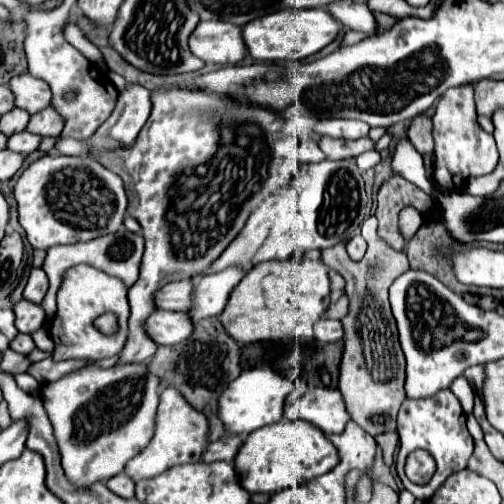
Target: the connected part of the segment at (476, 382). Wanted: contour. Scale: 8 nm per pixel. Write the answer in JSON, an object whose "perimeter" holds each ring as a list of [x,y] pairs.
{"perimeter":[[[484,365],[482,367],[468,367],[468,371],[464,371],[464,377],[472,383],[472,387],[482,393],[484,387]]]}

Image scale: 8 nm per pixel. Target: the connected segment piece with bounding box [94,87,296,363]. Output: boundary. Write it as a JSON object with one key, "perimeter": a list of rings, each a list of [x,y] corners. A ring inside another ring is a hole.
{"perimeter":[[[170,87],[170,89],[158,89],[152,93],[152,115],[150,115],[150,125],[146,125],[140,135],[138,141],[132,147],[122,147],[110,153],[102,153],[102,155],[94,155],[100,163],[104,163],[104,167],[108,167],[110,171],[114,171],[116,175],[122,177],[124,181],[124,189],[128,195],[128,213],[140,223],[142,227],[142,235],[146,239],[146,251],[142,257],[142,265],[140,265],[140,277],[138,281],[132,285],[132,293],[128,291],[128,301],[130,301],[130,335],[126,341],[126,347],[122,351],[120,363],[134,363],[134,361],[148,361],[158,345],[152,343],[152,339],[148,339],[148,333],[144,331],[144,319],[148,319],[148,315],[152,315],[152,311],[156,309],[154,305],[154,295],[156,291],[168,283],[170,279],[182,279],[182,277],[194,277],[194,275],[202,275],[228,247],[228,243],[240,233],[240,229],[244,227],[250,211],[274,189],[288,185],[292,179],[292,173],[296,169],[296,161],[292,159],[292,149],[284,147],[282,141],[282,129],[284,129],[284,121],[268,111],[268,109],[258,109],[258,107],[248,107],[248,105],[236,105],[232,103],[228,97],[224,95],[208,95],[202,91],[190,91],[190,89],[178,89],[178,87]],[[224,139],[224,169],[218,169],[218,173],[214,175],[214,189],[200,193],[200,201],[206,201],[206,219],[192,219],[186,215],[174,215],[174,219],[170,219],[170,203],[172,203],[172,195],[170,191],[174,189],[178,175],[184,173],[184,169],[188,167],[198,167],[206,161],[210,161],[214,157],[214,153],[218,151],[220,141]]]}

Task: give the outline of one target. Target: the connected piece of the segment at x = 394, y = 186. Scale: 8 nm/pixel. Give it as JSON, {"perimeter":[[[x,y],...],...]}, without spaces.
{"perimeter":[[[388,179],[378,191],[378,235],[384,239],[392,249],[404,251],[404,239],[398,233],[398,213],[404,205],[414,205],[418,211],[430,209],[432,199],[420,191],[416,185],[408,183],[406,179]]]}

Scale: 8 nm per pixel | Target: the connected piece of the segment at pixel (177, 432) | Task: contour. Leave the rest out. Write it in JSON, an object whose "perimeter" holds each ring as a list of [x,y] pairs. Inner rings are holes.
{"perimeter":[[[166,387],[160,395],[160,423],[156,429],[156,435],[152,439],[152,443],[140,451],[136,457],[132,457],[126,467],[124,473],[134,481],[144,481],[144,479],[152,479],[168,469],[172,469],[174,465],[182,465],[182,463],[198,463],[202,461],[202,455],[206,451],[208,445],[208,433],[210,433],[210,423],[206,419],[204,413],[196,411],[196,407],[192,407],[184,395],[180,395],[180,391]]]}

